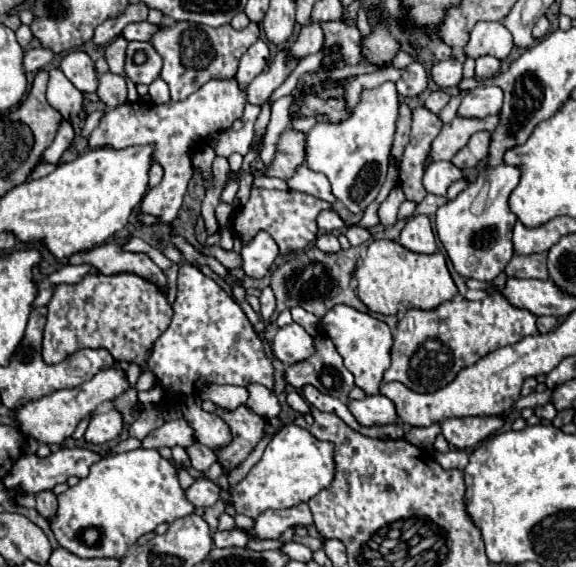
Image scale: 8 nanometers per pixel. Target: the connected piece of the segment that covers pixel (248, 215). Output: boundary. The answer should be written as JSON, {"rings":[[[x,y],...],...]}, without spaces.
{"rings":[[[251,189],[251,197],[245,203],[243,209],[239,209],[231,223],[235,237],[241,239],[243,245],[253,241],[253,237],[259,231],[267,231],[273,241],[279,247],[279,255],[287,257],[293,251],[305,249],[309,243],[313,243],[319,235],[317,227],[317,215],[325,209],[333,209],[331,203],[325,203],[323,199],[299,193],[299,191],[275,191],[275,189]]]}

